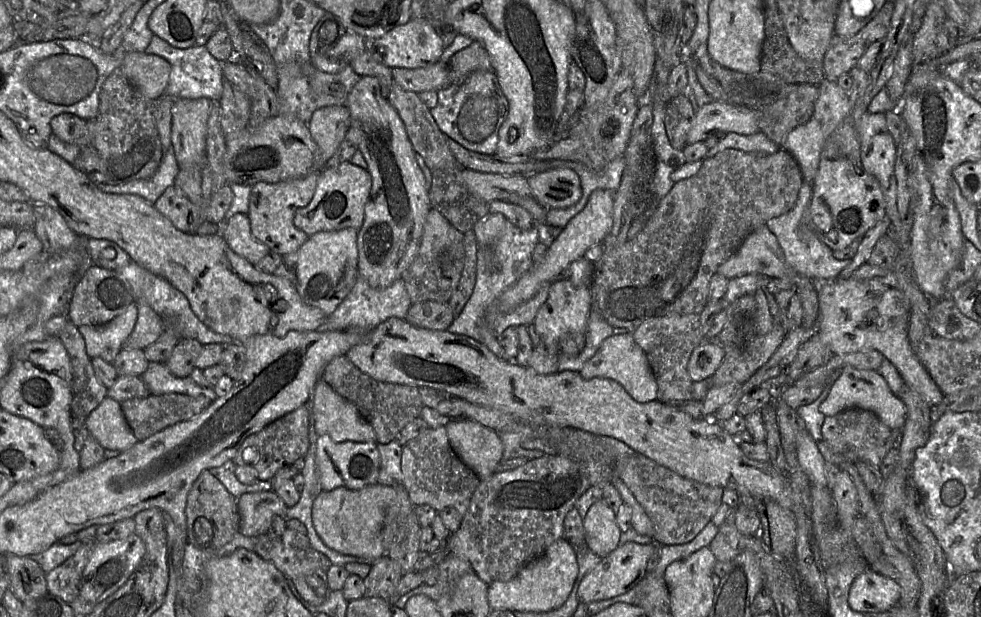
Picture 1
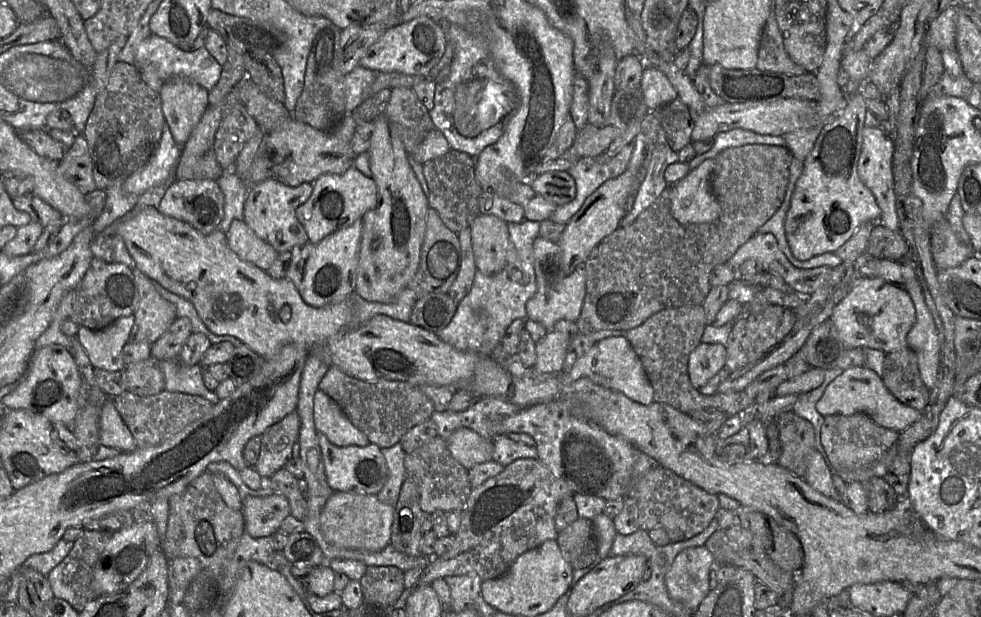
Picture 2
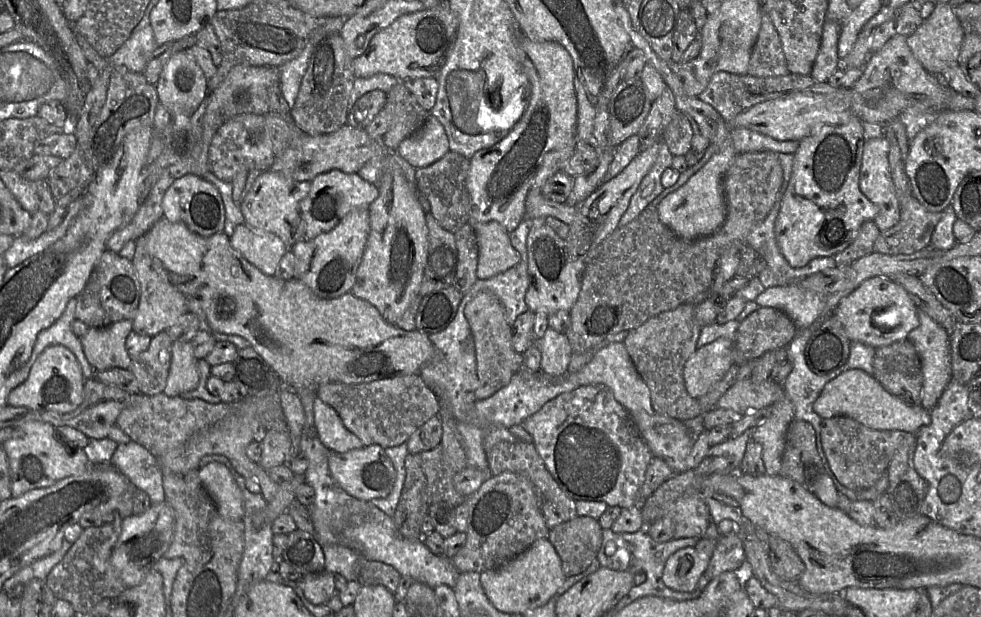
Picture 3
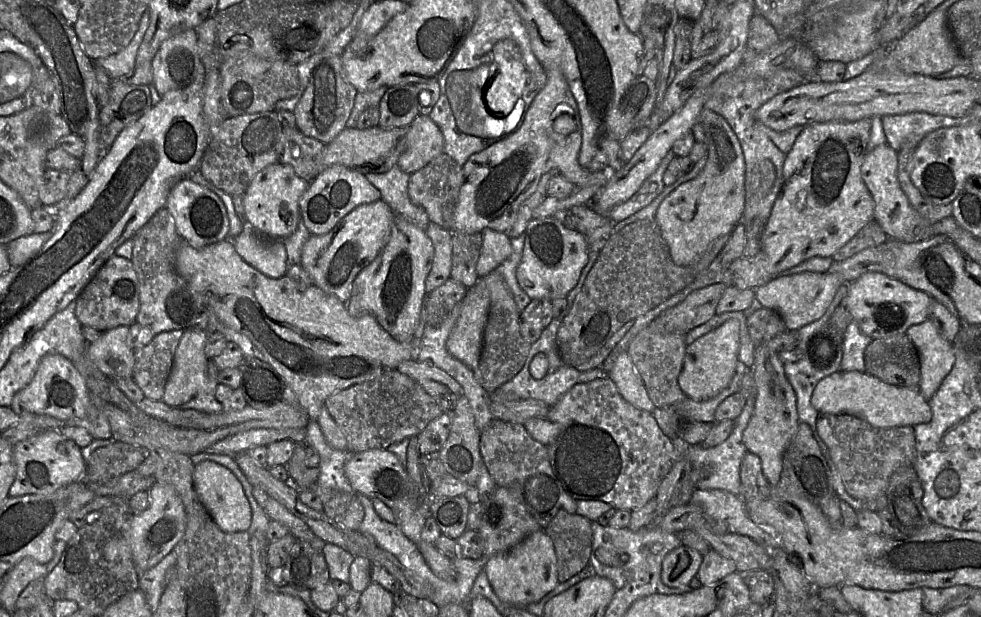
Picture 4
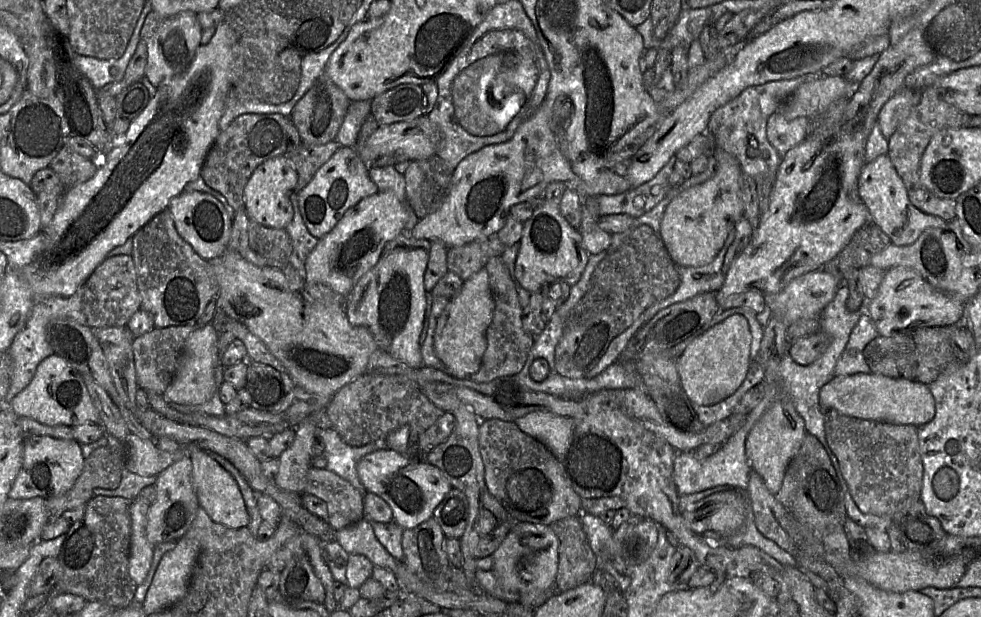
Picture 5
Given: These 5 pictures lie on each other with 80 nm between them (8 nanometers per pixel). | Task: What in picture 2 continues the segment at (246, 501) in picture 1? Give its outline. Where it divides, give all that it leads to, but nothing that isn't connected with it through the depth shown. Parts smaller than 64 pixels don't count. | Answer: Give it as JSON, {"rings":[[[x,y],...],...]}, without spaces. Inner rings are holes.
{"rings":[[[281,494],[267,497],[247,496],[242,499],[241,513],[244,517],[245,531],[253,538],[262,538],[274,535],[282,522],[291,515],[287,498]]]}

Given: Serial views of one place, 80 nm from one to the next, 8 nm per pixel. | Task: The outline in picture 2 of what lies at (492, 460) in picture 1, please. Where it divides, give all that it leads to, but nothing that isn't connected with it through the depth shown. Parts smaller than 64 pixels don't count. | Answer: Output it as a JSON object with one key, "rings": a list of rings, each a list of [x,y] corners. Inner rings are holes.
{"rings":[[[469,428],[455,430],[446,442],[452,457],[467,470],[492,460],[492,439],[486,439]]]}

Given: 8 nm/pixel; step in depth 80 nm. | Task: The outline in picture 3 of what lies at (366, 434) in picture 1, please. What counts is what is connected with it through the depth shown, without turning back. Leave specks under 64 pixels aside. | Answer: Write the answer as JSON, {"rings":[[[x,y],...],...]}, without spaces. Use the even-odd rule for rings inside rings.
{"rings":[[[318,397],[314,401],[314,425],[330,451],[345,453],[364,447],[362,441],[345,427],[337,411]]]}

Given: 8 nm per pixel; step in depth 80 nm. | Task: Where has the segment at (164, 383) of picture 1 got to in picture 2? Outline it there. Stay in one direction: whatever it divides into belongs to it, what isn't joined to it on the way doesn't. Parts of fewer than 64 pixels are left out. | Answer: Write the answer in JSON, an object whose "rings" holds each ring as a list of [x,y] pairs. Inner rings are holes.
{"rings":[[[160,360],[159,367],[164,376],[164,390],[198,395],[215,404],[220,399],[208,390],[203,382],[203,367],[200,364],[185,366],[178,361]]]}

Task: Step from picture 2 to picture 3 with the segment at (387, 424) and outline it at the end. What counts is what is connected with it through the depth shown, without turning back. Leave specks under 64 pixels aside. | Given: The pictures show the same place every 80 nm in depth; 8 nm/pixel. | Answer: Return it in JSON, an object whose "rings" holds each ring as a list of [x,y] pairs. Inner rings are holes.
{"rings":[[[419,374],[395,375],[360,384],[328,382],[318,387],[317,397],[337,411],[345,427],[355,434],[364,446],[377,444],[384,449],[405,443],[420,426],[439,415],[440,410],[439,398],[427,387]]]}

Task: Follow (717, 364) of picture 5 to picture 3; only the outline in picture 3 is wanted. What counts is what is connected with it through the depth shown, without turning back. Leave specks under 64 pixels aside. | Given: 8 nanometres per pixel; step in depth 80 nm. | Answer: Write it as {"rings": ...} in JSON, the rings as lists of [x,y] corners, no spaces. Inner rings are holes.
{"rings":[[[726,338],[696,349],[685,364],[684,383],[693,398],[700,398],[735,364],[734,343]]]}

